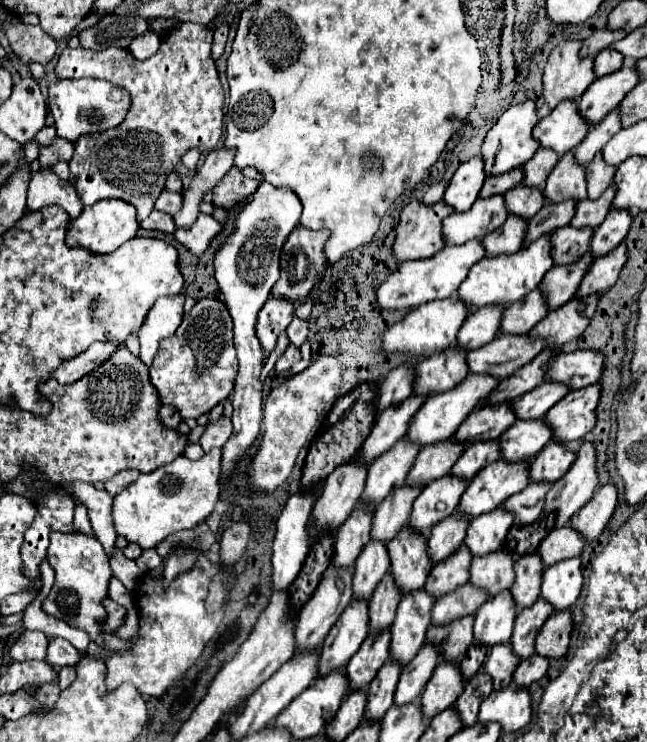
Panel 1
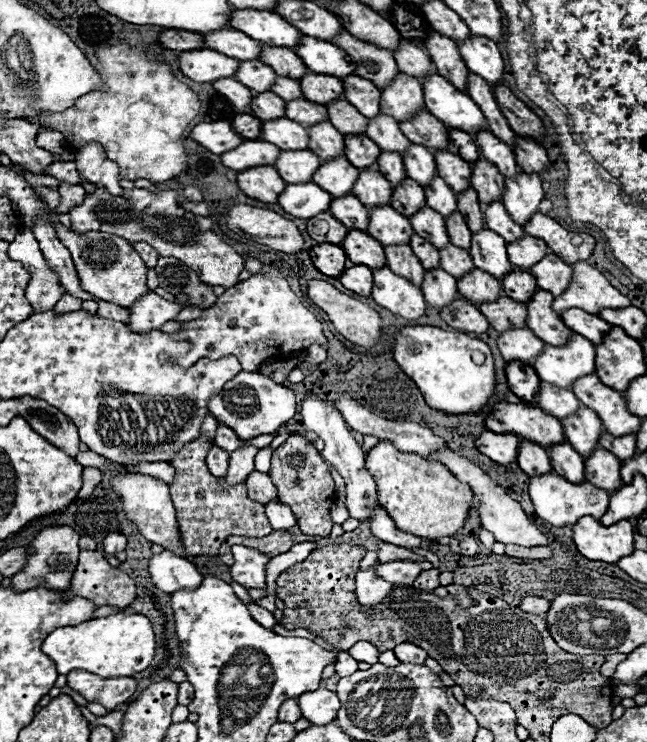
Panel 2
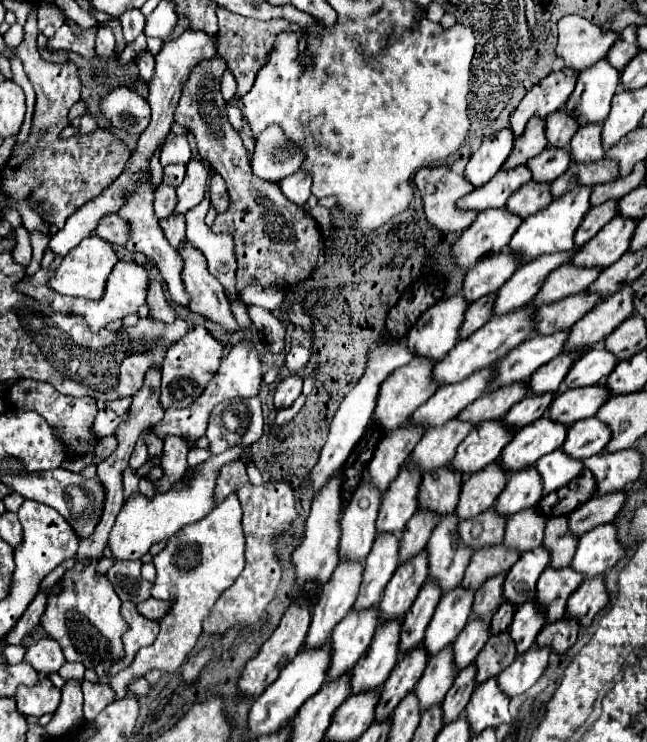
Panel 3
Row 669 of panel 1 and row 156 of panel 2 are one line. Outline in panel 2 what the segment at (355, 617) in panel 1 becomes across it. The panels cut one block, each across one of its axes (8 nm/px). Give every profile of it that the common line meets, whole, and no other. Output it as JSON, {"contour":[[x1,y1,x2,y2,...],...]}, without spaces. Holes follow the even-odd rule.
{"contour":[[320,122,316,126,308,128,310,132,310,144,308,150,312,150,322,160,332,160,338,156,344,156,344,134,340,134,330,122]]}

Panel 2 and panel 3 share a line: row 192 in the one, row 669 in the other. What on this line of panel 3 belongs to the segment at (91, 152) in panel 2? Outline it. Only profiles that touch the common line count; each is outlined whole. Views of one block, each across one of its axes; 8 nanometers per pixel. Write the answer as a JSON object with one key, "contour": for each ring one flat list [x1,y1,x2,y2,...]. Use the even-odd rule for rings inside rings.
{"contour":[[124,602,124,604,122,604,122,616,124,616,124,620,132,626,132,628,124,634,124,638,122,638,122,640,124,640,124,648,126,648,126,656,124,656,120,662,112,664,108,676,112,676,112,674,120,672,122,668,126,668,126,666,132,662,136,650,140,650,140,648,152,644,152,642,156,640,158,630,160,630,160,624,154,622,154,620,144,618,144,616,136,610,136,606,134,606,132,602]]}

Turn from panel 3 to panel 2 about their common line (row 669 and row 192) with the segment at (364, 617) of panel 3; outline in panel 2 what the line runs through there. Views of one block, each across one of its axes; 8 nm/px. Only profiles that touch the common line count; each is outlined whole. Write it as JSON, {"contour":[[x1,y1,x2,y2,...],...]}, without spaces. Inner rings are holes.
{"contour":[[336,158,336,162,324,162,320,166,320,170,314,174,314,182,334,198,342,198,352,192,358,176,360,170,348,166,346,158]]}

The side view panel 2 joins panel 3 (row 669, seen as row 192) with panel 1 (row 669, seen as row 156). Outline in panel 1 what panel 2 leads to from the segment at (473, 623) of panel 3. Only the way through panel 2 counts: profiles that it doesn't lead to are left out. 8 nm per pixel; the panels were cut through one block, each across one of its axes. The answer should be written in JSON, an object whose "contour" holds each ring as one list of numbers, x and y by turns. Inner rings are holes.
{"contour":[[440,662,420,696,420,706,426,718,434,718,456,702,464,688,464,676,458,662]]}

